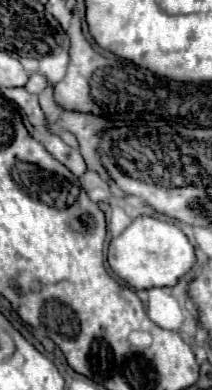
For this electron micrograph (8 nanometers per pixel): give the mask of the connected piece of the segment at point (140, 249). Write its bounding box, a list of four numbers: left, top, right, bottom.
[108,215,196,291]

